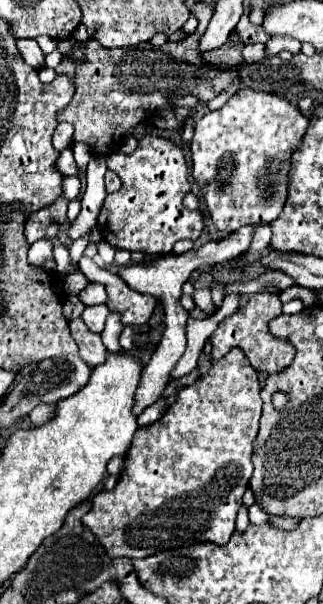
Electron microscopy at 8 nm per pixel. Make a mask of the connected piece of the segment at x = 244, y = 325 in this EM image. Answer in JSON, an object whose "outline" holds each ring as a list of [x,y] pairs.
{"outline":[[[260,292],[260,294],[252,294],[250,300],[240,306],[232,316],[224,318],[218,328],[214,330],[214,334],[210,336],[212,342],[212,360],[220,360],[224,354],[228,354],[228,350],[232,348],[240,348],[246,356],[248,362],[252,364],[252,368],[256,372],[266,372],[266,374],[278,374],[282,370],[288,368],[288,364],[294,358],[294,346],[290,342],[284,342],[276,336],[272,336],[268,324],[270,320],[274,320],[276,316],[282,314],[282,304],[280,298],[274,296],[272,292]]]}

